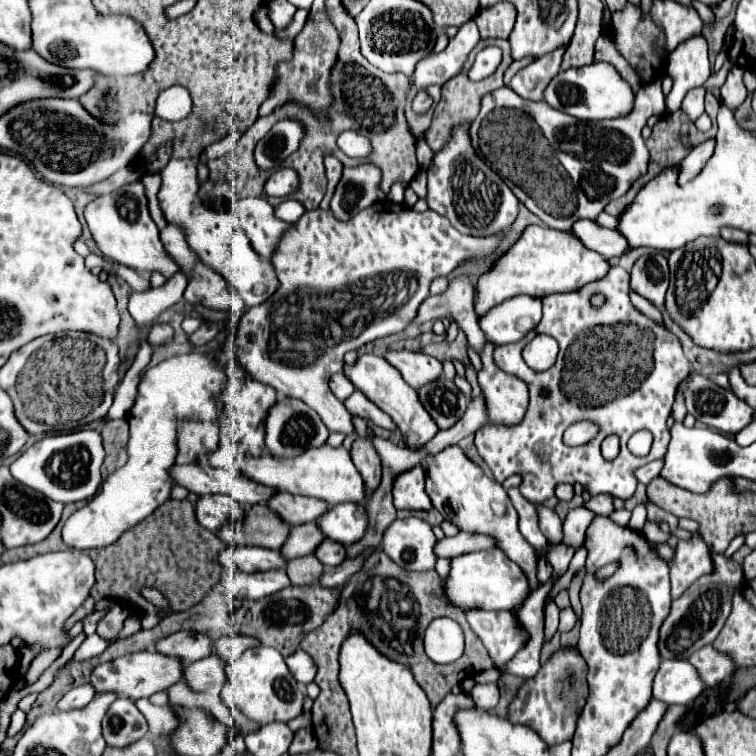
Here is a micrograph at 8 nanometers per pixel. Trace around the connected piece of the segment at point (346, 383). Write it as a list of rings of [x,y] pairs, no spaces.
[[[338,372],[338,374],[334,374],[334,376],[330,378],[330,390],[334,392],[334,396],[336,396],[340,402],[344,402],[356,388],[354,388],[354,384],[352,384],[342,372]]]

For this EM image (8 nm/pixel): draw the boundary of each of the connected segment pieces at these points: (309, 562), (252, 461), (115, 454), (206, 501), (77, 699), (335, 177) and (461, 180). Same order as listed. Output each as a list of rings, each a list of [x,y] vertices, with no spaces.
[[[314,556],[294,558],[286,566],[286,574],[292,584],[308,584],[308,580],[314,580],[312,574],[322,574],[322,572],[324,572],[324,566],[320,566],[320,562]]]
[[[222,436],[218,442],[218,448],[206,456],[202,456],[196,464],[208,464],[212,468],[222,466],[222,458],[230,458],[238,464],[240,472],[264,486],[272,486],[280,492],[300,494],[300,496],[312,496],[328,502],[328,506],[336,506],[340,502],[356,502],[360,504],[364,500],[364,482],[360,472],[350,460],[350,452],[344,446],[332,448],[330,444],[318,446],[316,450],[306,450],[304,454],[296,458],[272,458],[268,452],[262,452],[260,456],[246,454],[238,444],[234,444],[230,438]]]
[[[126,418],[120,420],[110,420],[102,426],[102,438],[104,438],[104,448],[106,448],[106,460],[104,460],[104,476],[112,474],[120,466],[126,464],[126,444],[128,444],[128,422]]]
[[[224,494],[200,496],[200,500],[194,504],[194,510],[196,510],[196,520],[200,522],[200,526],[208,530],[212,530],[214,526],[218,528],[226,524],[228,520],[240,520],[244,514],[244,508]]]
[[[90,684],[72,688],[68,694],[64,694],[64,698],[58,702],[58,710],[80,710],[84,706],[88,706],[88,702],[92,702],[94,698],[94,688]]]
[[[326,156],[324,160],[324,166],[326,166],[326,178],[328,178],[328,186],[326,186],[326,194],[324,194],[324,200],[320,202],[320,208],[322,210],[328,210],[330,206],[330,198],[334,194],[334,188],[336,188],[336,182],[340,180],[340,174],[342,174],[342,162],[336,160],[334,156]]]
[[[470,124],[452,126],[450,140],[438,150],[428,166],[428,208],[446,216],[450,224],[468,236],[494,236],[508,230],[518,216],[518,198],[474,152],[470,142]]]

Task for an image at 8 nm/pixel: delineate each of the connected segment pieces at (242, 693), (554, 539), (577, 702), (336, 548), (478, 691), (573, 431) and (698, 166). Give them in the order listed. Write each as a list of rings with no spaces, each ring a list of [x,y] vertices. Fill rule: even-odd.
[[[254,646],[246,650],[234,664],[226,666],[226,684],[222,688],[222,700],[232,708],[238,708],[246,718],[266,726],[270,722],[288,722],[302,712],[304,692],[292,678],[284,658],[276,648]]]
[[[536,504],[536,510],[538,510],[538,526],[542,534],[548,538],[550,544],[560,544],[562,542],[562,520],[558,518],[558,514],[544,504]]]
[[[560,648],[542,668],[540,672],[526,680],[526,684],[518,690],[516,700],[510,704],[510,722],[524,724],[548,744],[556,746],[564,740],[570,740],[576,730],[578,716],[582,712],[582,706],[588,698],[588,684],[586,684],[586,662],[580,658],[580,652],[576,648]]]
[[[332,540],[320,542],[320,546],[314,550],[314,556],[324,564],[324,566],[338,566],[344,560],[344,546]]]
[[[476,684],[472,690],[474,704],[484,710],[492,710],[498,704],[498,698],[500,698],[500,690],[496,684]]]
[[[580,420],[580,422],[574,422],[566,428],[566,432],[563,435],[563,441],[568,446],[580,446],[580,444],[586,444],[590,442],[598,434],[600,426],[596,426],[596,422],[590,422],[590,420]]]
[[[706,140],[704,144],[700,144],[700,146],[696,146],[680,164],[678,164],[678,182],[680,182],[680,186],[682,184],[686,184],[686,182],[690,182],[702,168],[704,168],[704,164],[708,162],[708,158],[712,156],[712,152],[714,152],[714,140]]]

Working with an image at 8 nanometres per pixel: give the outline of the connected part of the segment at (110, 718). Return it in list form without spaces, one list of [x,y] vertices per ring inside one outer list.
[[[128,698],[112,702],[104,716],[104,740],[108,746],[124,748],[148,734],[146,718],[140,714],[136,704]]]

